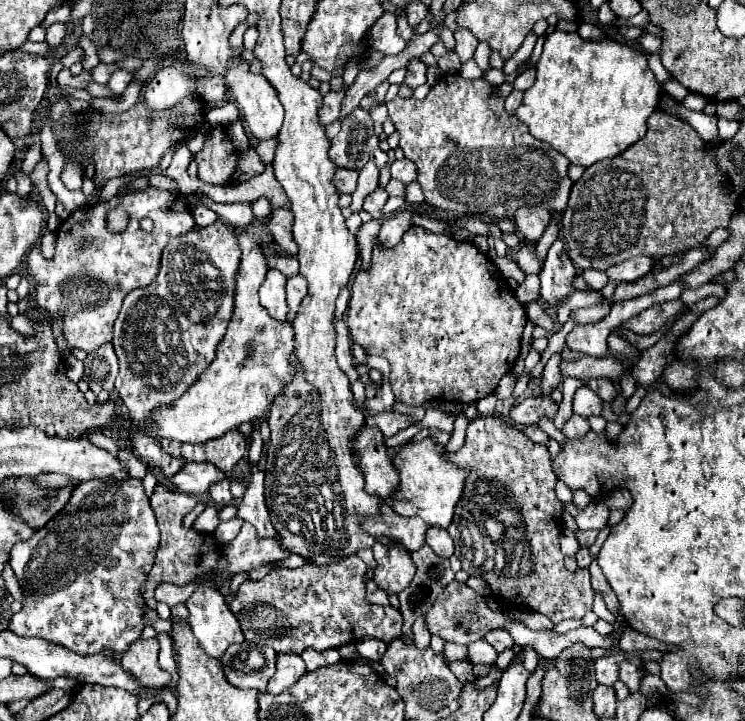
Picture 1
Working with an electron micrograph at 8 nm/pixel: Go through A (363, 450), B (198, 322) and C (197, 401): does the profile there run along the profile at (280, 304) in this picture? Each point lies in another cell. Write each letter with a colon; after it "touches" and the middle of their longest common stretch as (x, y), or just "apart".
A: apart
B: apart
C: touches (263, 305)

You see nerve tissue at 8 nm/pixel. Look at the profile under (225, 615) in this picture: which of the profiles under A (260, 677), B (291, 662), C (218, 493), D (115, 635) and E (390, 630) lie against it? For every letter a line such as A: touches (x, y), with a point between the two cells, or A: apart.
A: touches (229, 645)
B: apart
C: apart
D: apart
E: touches (238, 622)

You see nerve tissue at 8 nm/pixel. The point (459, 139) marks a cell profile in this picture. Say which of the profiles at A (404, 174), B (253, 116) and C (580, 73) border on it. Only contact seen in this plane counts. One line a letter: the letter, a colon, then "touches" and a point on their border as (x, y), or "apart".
A: touches (413, 164)
B: apart
C: touches (541, 139)

